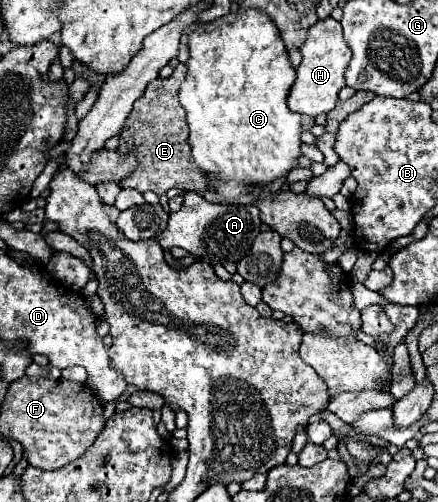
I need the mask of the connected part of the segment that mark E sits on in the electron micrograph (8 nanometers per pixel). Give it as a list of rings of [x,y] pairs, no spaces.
[[[178,64],[174,68],[174,74],[166,80],[156,78],[146,86],[146,92],[142,98],[134,102],[134,108],[130,116],[126,118],[122,136],[120,136],[120,152],[134,150],[138,158],[138,168],[132,176],[120,182],[122,188],[134,188],[138,192],[152,190],[158,196],[162,196],[170,188],[178,190],[206,190],[208,182],[202,170],[192,160],[190,144],[188,144],[188,124],[186,124],[186,112],[180,106],[178,90],[180,84],[186,78],[186,66]]]

